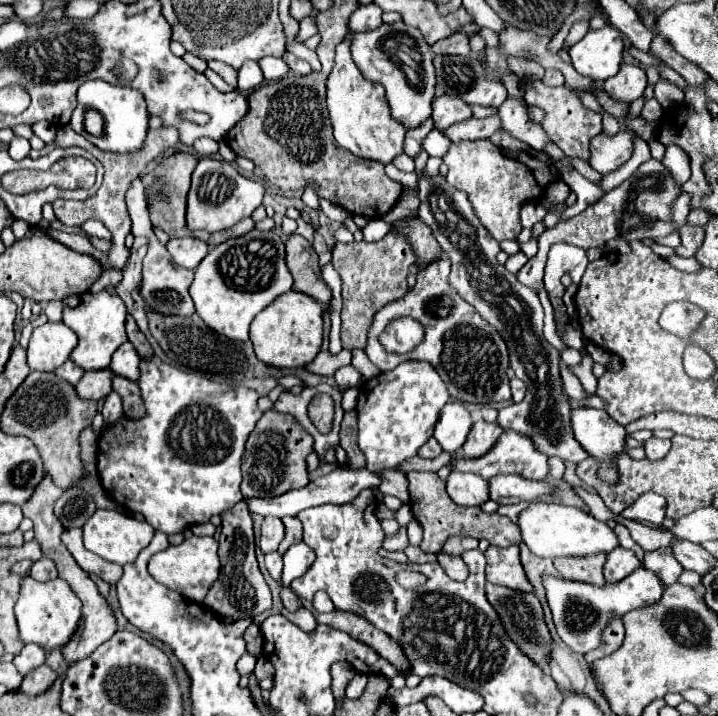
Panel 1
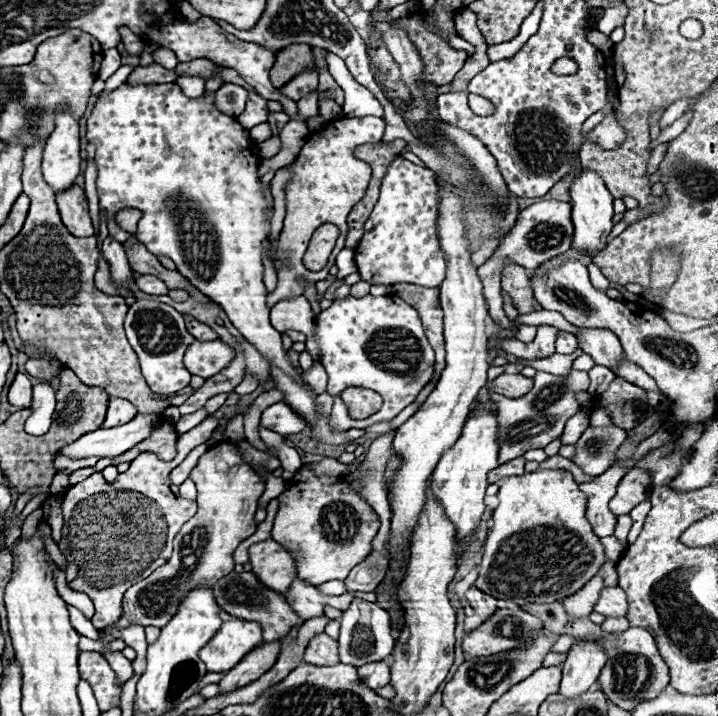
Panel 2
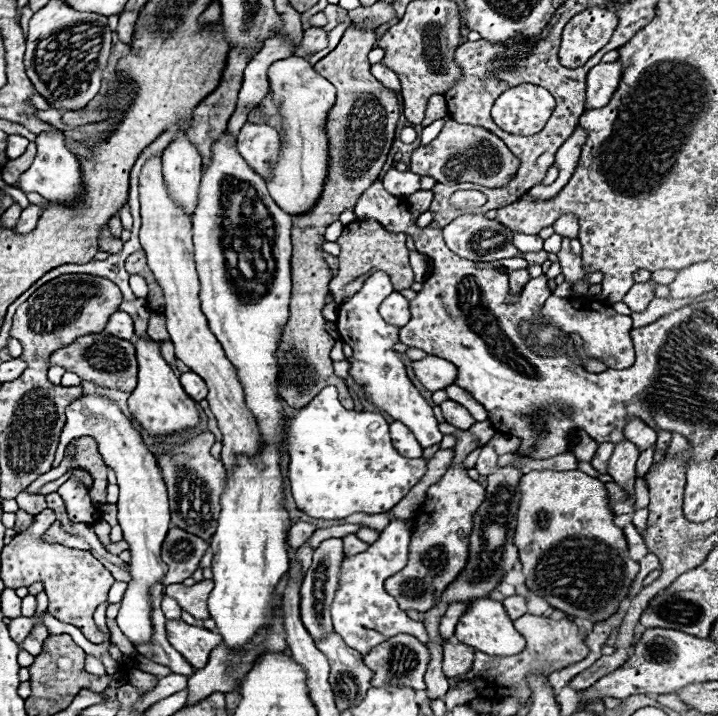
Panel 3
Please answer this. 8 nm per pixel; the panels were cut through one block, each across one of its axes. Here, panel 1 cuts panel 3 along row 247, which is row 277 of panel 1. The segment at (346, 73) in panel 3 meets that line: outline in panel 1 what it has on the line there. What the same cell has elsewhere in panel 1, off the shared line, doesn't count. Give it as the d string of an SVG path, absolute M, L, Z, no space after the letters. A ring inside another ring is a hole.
M292 234L286 242L286 262L290 274L294 278L294 290L312 296L320 304L328 304L332 298L332 290L320 276L318 254L312 244L298 234Z

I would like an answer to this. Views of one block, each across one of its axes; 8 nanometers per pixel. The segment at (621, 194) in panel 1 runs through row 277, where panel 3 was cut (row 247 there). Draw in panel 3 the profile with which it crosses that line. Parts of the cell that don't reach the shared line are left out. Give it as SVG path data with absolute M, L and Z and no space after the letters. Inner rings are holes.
M514 232L514 246L520 252L532 252L532 250L542 250L542 240L538 236L526 236L522 232Z

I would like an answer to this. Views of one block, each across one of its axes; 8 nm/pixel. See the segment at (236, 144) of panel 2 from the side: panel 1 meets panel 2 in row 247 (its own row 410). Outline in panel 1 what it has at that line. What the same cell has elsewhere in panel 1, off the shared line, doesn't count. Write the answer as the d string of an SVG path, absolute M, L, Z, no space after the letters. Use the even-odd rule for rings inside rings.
M158 356L140 358L140 396L144 400L146 414L138 420L122 416L118 424L106 428L100 434L100 454L96 468L102 488L126 510L140 512L148 524L164 534L180 532L182 528L208 522L210 516L230 510L244 496L240 494L240 464L244 454L244 442L254 430L262 412L258 410L258 392L246 386L220 386L208 378L200 378L190 372L182 372Z

